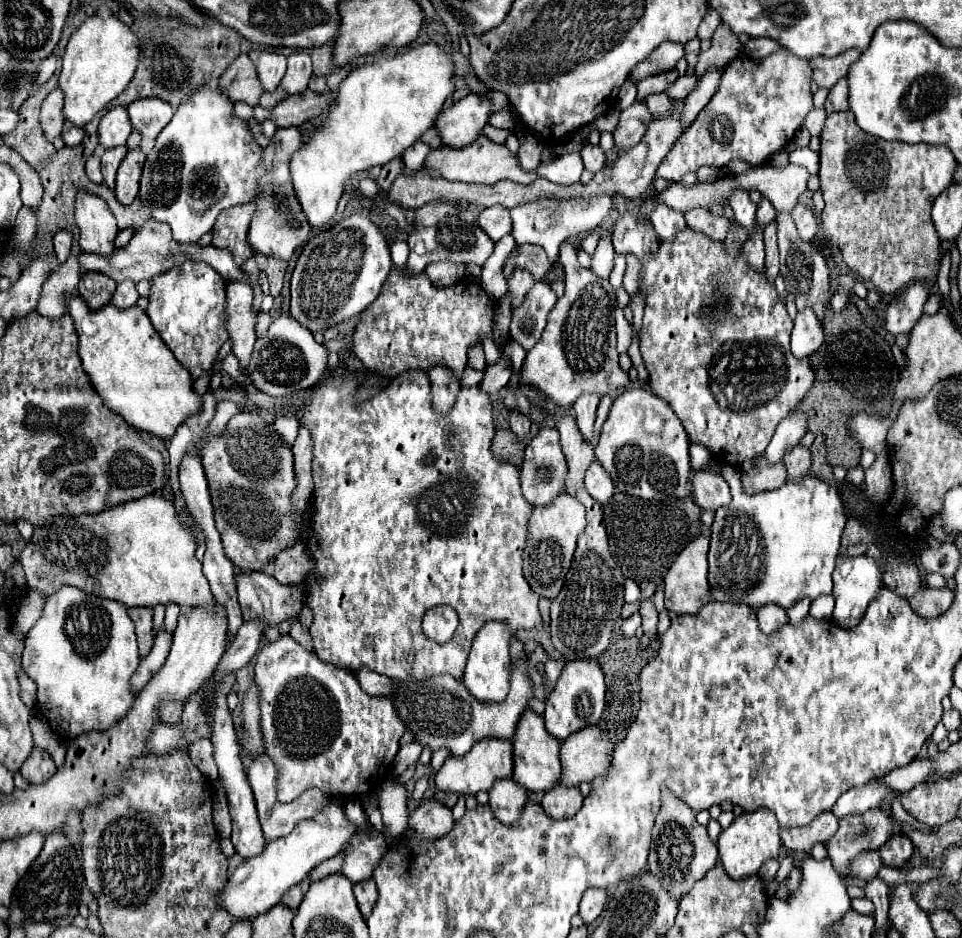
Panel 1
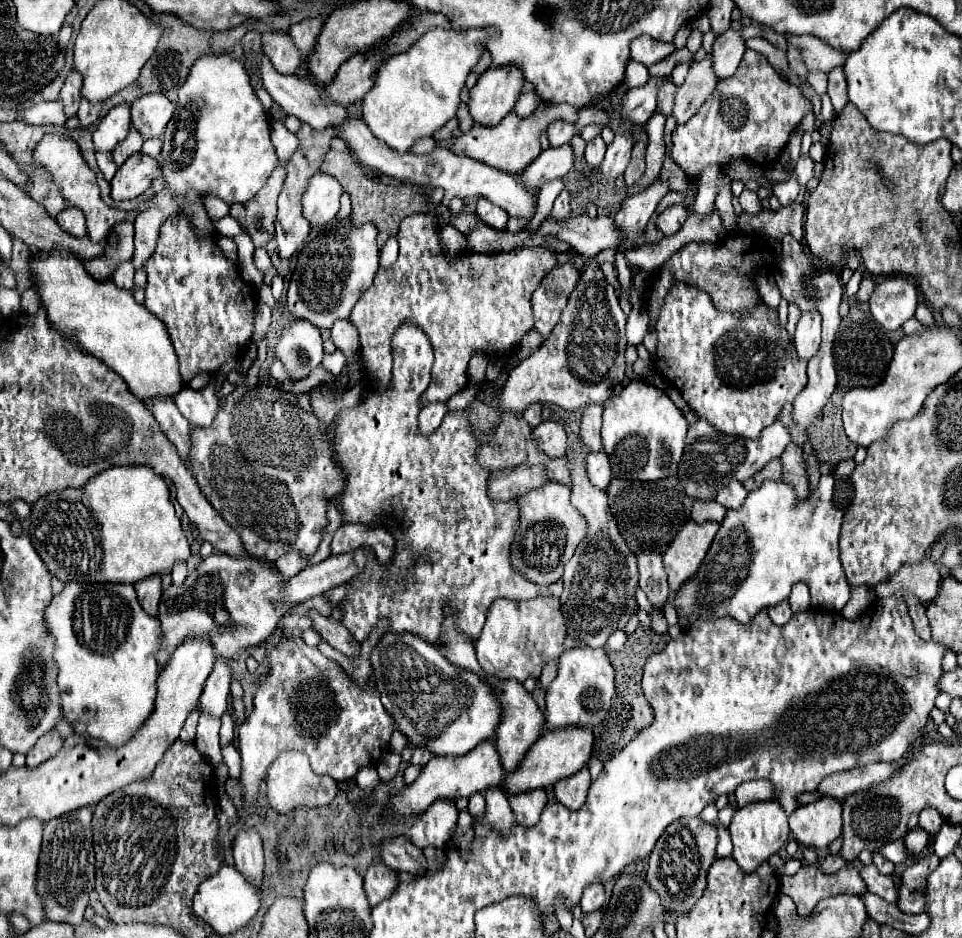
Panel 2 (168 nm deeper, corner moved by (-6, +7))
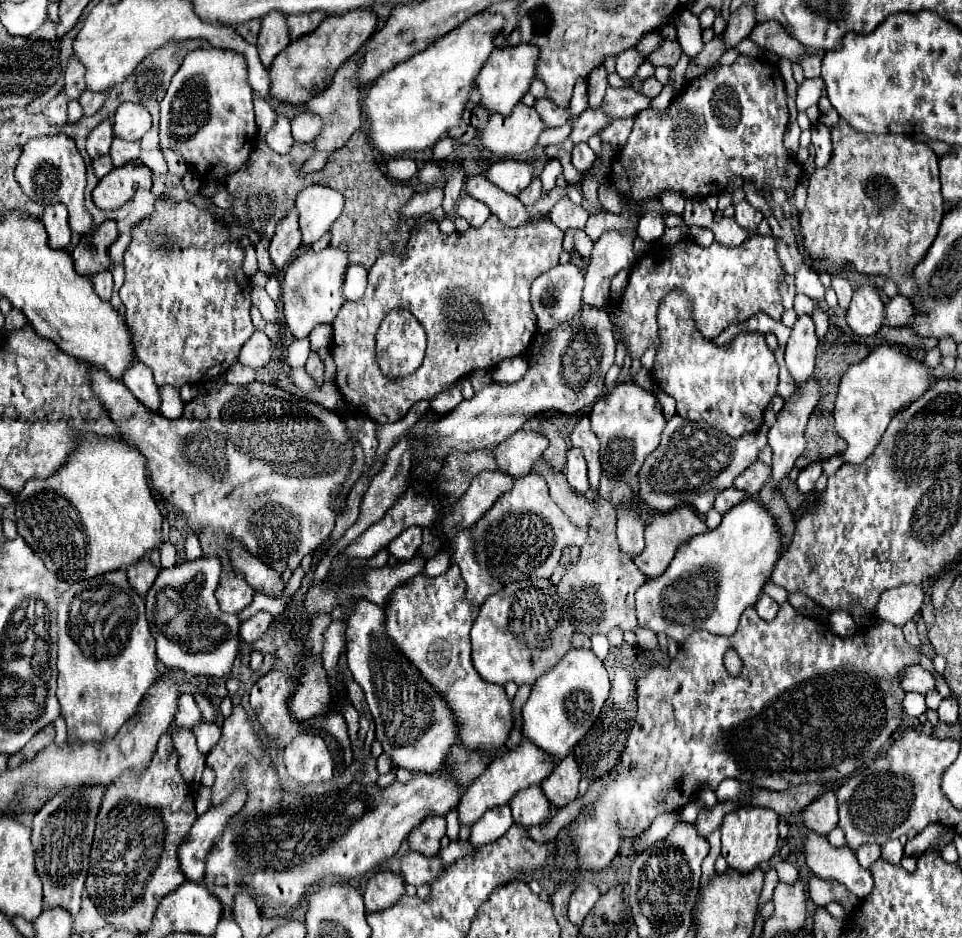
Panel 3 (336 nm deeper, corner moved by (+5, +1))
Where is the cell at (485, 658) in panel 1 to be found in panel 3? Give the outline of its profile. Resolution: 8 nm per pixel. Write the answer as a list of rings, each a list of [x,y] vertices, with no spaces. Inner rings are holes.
[[[518,580],[504,586],[504,590],[486,598],[480,606],[480,612],[472,624],[472,662],[480,676],[494,684],[514,682],[534,684],[544,672],[558,664],[558,660],[572,648],[572,634],[576,632],[572,618],[568,618],[566,610],[560,606],[560,596],[556,594],[556,586],[546,580]]]

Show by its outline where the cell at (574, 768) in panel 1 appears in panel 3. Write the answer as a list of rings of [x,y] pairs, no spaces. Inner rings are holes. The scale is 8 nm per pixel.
[[[522,740],[520,746],[516,750],[506,750],[502,754],[498,754],[490,766],[486,768],[486,772],[476,778],[468,790],[462,794],[460,804],[456,806],[458,810],[458,820],[460,824],[472,826],[476,820],[480,820],[484,816],[486,810],[494,808],[494,806],[502,806],[508,804],[512,800],[514,794],[518,794],[524,788],[530,788],[534,784],[540,784],[550,772],[554,770],[554,760],[552,756],[548,756],[546,752],[538,750],[538,746],[534,746],[530,740]]]

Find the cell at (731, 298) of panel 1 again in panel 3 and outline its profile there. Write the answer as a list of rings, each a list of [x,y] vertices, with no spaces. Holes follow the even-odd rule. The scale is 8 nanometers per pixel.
[[[670,292],[658,314],[658,324],[660,324],[660,348],[656,354],[656,364],[654,364],[654,380],[656,384],[676,400],[676,412],[690,420],[690,422],[706,422],[722,432],[726,432],[732,438],[738,438],[748,432],[756,432],[762,426],[764,410],[770,404],[770,400],[776,394],[778,386],[778,364],[770,348],[766,346],[764,334],[758,332],[746,332],[734,338],[726,346],[716,346],[710,340],[706,340],[692,322],[692,306],[688,304],[686,296],[682,292]]]

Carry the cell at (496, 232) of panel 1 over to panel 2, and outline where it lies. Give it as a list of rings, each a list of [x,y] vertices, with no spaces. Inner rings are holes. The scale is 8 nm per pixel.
[[[479,198],[475,212],[477,212],[477,216],[479,216],[487,226],[491,226],[491,228],[495,228],[495,230],[503,230],[503,228],[507,226],[507,220],[509,220],[507,212],[503,212],[503,208],[491,204],[489,200]]]

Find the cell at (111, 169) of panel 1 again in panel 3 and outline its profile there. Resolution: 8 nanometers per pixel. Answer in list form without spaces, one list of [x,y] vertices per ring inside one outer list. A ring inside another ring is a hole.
[[[114,138],[110,156],[112,156],[114,166],[124,166],[126,162],[136,160],[140,156],[140,142],[128,142],[122,138]]]

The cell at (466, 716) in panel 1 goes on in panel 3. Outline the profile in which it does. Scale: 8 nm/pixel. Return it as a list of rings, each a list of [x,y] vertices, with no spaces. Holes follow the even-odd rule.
[[[366,598],[356,602],[348,618],[346,648],[348,668],[366,694],[366,702],[376,724],[376,740],[380,740],[384,754],[390,756],[392,768],[406,768],[410,772],[424,774],[440,770],[450,746],[458,742],[456,720],[438,692],[424,682],[420,672],[406,662],[384,634],[382,606],[376,606]]]

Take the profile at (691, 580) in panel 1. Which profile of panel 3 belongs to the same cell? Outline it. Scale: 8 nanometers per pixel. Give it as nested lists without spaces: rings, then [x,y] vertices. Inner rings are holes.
[[[678,506],[676,510],[668,512],[668,514],[656,514],[652,518],[652,522],[646,526],[646,546],[644,550],[638,554],[638,558],[634,558],[634,564],[648,576],[648,578],[654,578],[654,576],[660,576],[668,564],[672,562],[674,558],[674,552],[678,548],[678,544],[690,536],[696,536],[696,534],[702,534],[706,532],[706,524],[704,520],[690,508],[690,506]]]

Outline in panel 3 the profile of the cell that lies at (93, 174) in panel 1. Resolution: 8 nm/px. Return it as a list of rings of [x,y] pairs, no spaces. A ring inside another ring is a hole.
[[[106,154],[106,156],[96,158],[96,160],[92,162],[92,168],[94,168],[96,178],[102,178],[102,176],[106,176],[106,174],[108,174],[108,172],[114,168],[114,164],[112,164],[112,158]]]

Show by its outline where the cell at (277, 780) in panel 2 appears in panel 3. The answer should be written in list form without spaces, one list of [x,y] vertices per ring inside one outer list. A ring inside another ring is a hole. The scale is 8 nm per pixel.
[[[296,736],[284,750],[288,776],[300,784],[326,782],[332,778],[334,762],[326,742],[320,736]]]

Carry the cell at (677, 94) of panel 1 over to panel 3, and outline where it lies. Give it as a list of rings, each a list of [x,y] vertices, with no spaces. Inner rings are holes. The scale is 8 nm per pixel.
[[[586,108],[578,118],[572,120],[572,132],[570,132],[570,140],[574,144],[578,142],[586,142],[594,132],[602,132],[602,128],[606,124],[610,124],[612,120],[602,112],[602,110],[590,110]]]

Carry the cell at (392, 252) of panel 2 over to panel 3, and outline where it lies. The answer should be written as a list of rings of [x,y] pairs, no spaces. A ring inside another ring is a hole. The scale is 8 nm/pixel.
[[[350,266],[346,272],[346,280],[342,286],[342,294],[346,302],[356,302],[364,296],[366,290],[366,276],[368,270],[364,266]]]

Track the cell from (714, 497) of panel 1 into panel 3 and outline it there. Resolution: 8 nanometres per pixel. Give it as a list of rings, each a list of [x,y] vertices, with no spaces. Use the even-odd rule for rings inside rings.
[[[728,488],[728,490],[724,490],[724,492],[720,492],[720,494],[716,496],[714,508],[716,508],[720,514],[726,514],[730,508],[734,508],[736,504],[740,504],[744,498],[748,498],[748,494],[744,494],[744,490]]]

